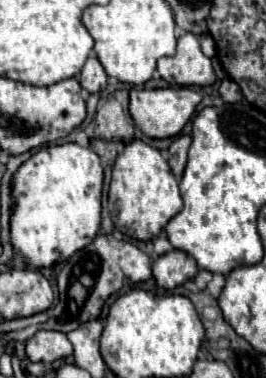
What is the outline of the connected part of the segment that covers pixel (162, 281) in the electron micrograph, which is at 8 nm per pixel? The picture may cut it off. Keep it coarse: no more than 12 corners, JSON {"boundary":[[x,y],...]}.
{"boundary":[[181,250],[153,262],[159,288],[173,290],[195,278],[197,262]]}

